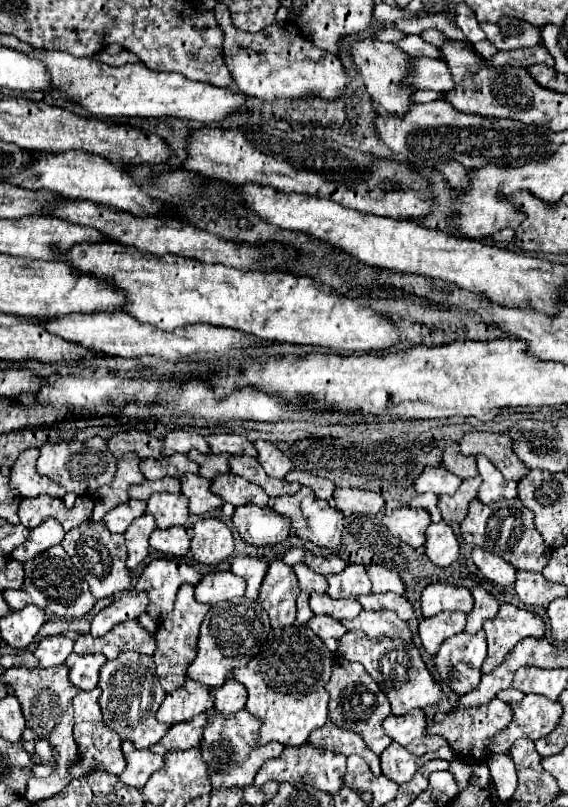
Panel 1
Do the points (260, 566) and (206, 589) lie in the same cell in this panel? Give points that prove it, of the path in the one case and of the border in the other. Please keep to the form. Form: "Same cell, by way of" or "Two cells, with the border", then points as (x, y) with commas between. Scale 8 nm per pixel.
Two cells, with the border (231, 570), (231, 572), (234, 573), (234, 575), (242, 577), (242, 579), (246, 581), (247, 585), (245, 588), (244, 596)

